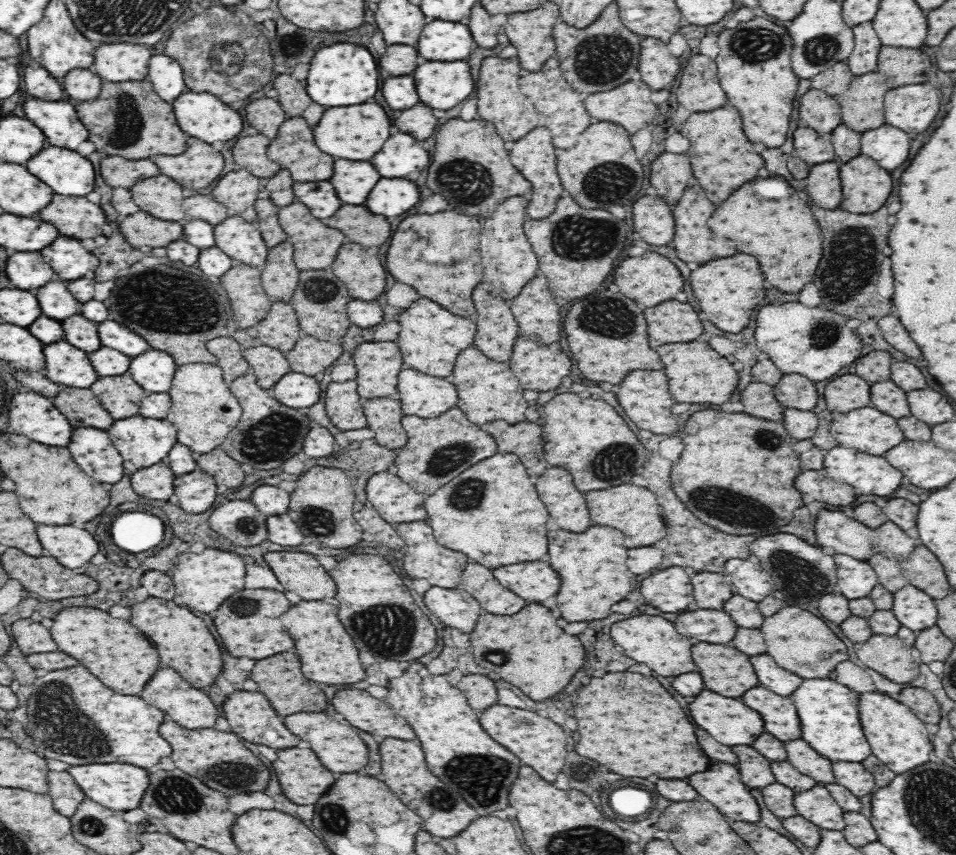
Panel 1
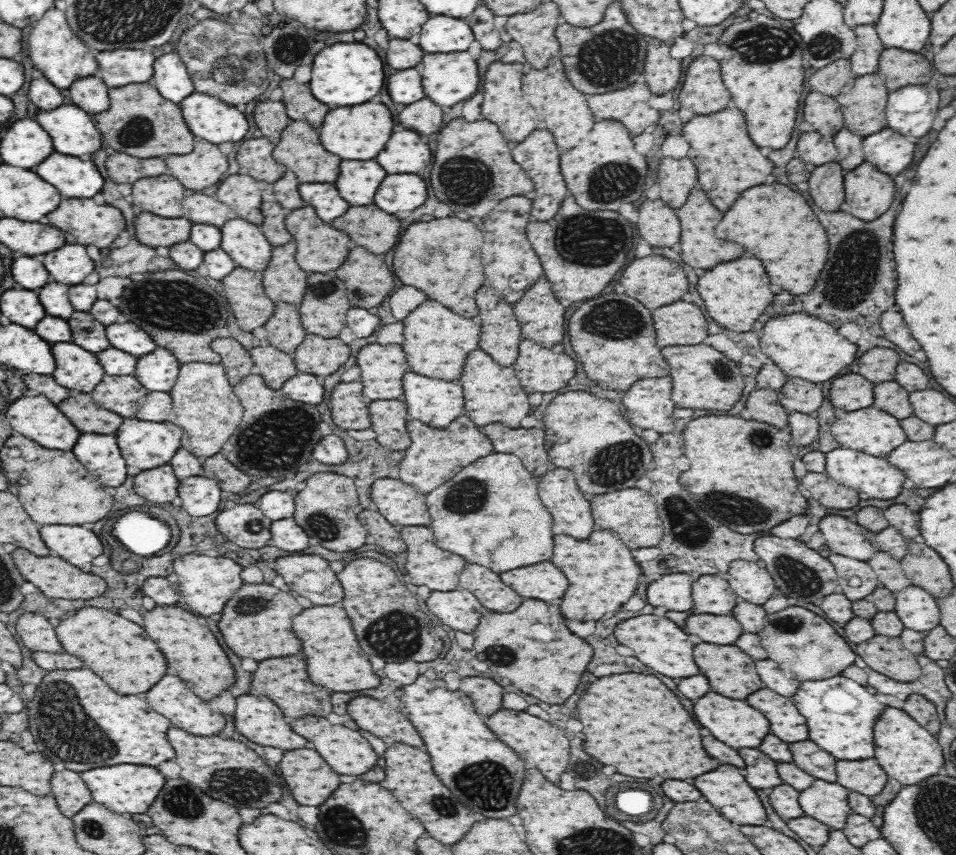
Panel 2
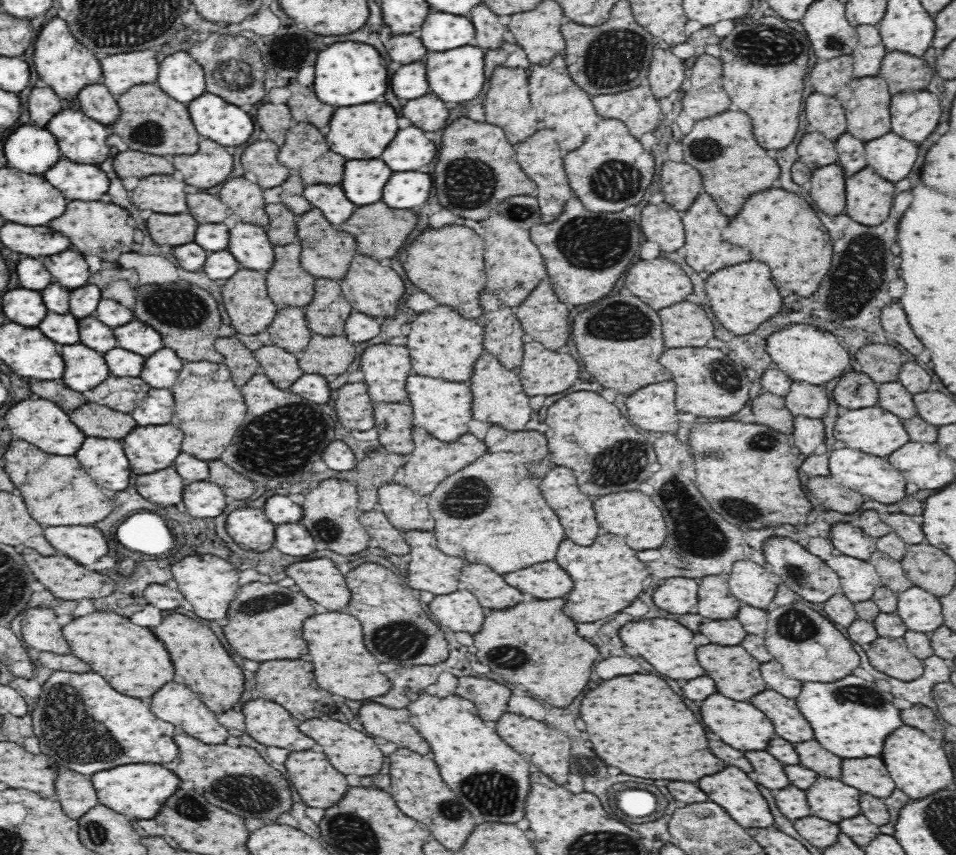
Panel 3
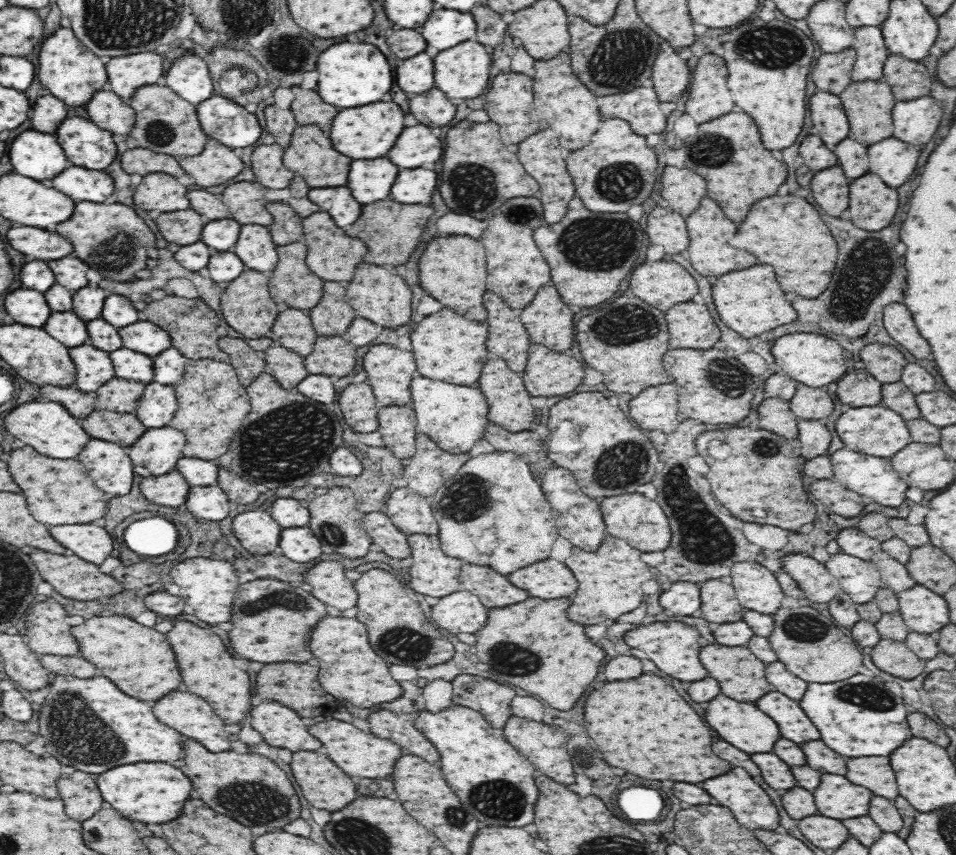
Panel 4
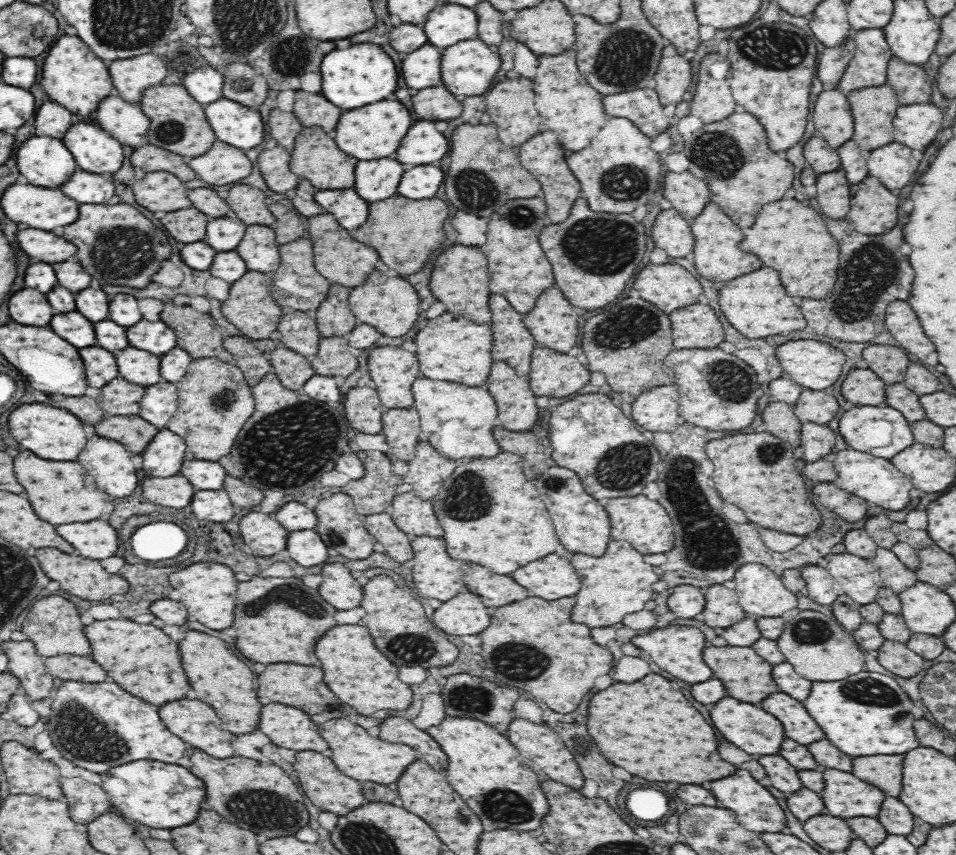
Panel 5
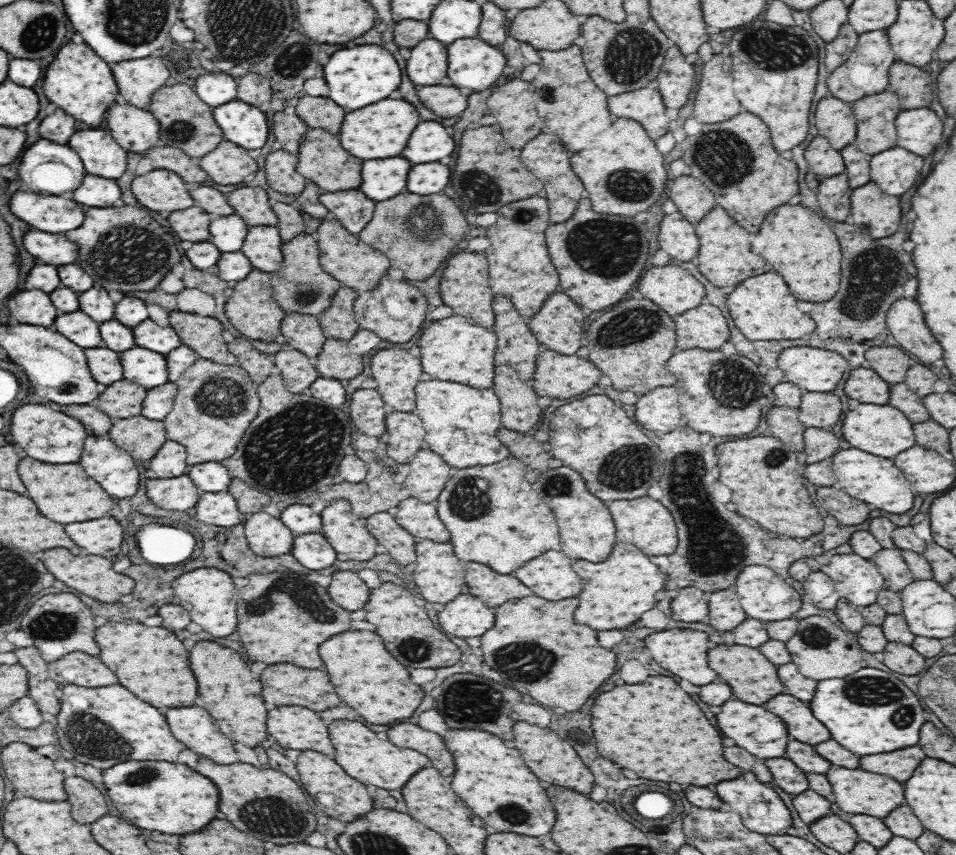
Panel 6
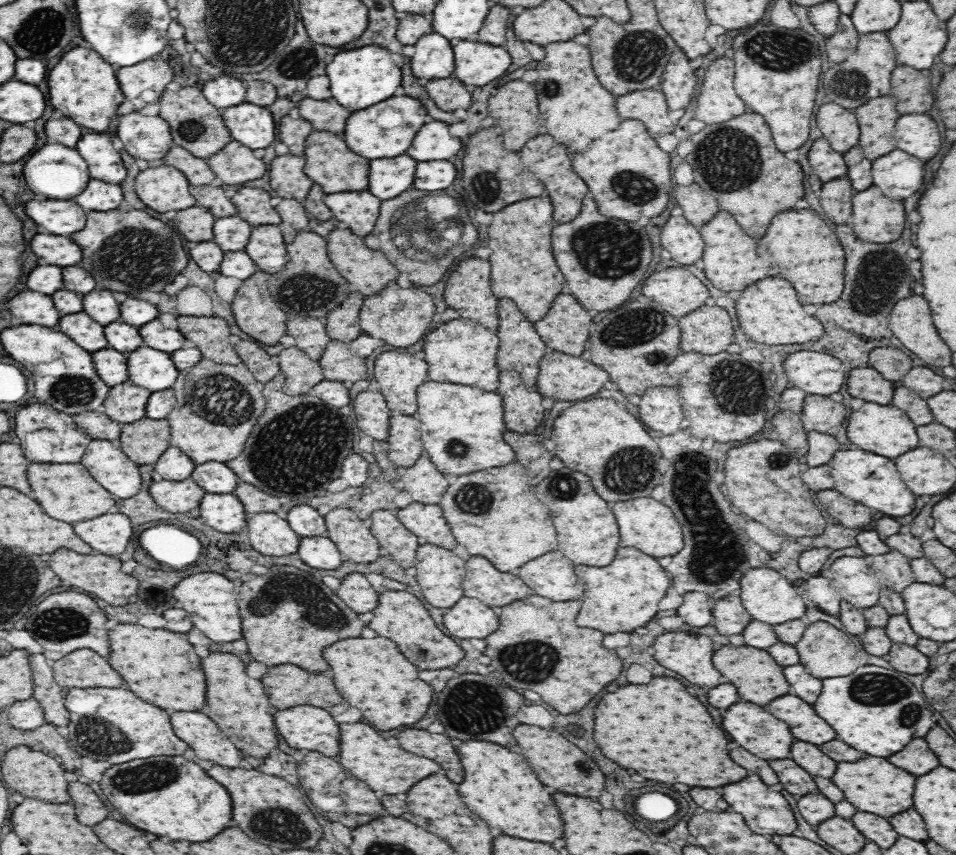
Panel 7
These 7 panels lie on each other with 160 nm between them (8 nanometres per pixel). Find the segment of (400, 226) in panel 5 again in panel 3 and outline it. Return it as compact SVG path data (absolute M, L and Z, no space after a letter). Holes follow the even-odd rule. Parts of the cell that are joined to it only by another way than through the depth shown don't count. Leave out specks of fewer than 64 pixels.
M376 202L376 204L368 204L368 206L358 208L350 216L350 220L340 224L338 228L356 236L358 252L374 256L376 260L392 258L404 246L410 230L414 228L414 214L410 210L396 210L396 208L388 208L384 202Z

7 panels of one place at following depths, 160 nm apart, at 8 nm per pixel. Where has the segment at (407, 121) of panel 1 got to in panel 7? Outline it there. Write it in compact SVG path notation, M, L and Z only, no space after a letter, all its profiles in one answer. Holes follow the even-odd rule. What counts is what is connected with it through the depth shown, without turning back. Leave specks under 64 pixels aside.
M454 78L432 80L432 82L426 84L426 90L428 90L430 98L434 98L438 108L444 110L444 112L468 108L472 103L471 93L466 90L462 82L458 82Z

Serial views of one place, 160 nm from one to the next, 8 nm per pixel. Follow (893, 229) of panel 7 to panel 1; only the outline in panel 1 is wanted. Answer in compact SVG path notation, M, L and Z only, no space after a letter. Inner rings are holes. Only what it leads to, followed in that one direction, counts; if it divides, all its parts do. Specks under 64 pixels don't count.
M856 156L852 160L848 160L846 164L840 166L840 178L842 178L842 192L844 192L844 200L842 206L848 212L854 214L866 214L866 212L876 212L880 206L884 206L884 202L888 200L890 192L892 192L892 180L890 174L886 170L882 170L872 158L868 156Z

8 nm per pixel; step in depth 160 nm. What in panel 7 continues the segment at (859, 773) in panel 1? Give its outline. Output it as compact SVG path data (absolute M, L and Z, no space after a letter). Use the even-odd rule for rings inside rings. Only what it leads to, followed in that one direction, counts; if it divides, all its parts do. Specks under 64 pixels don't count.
M922 738L912 740L902 752L898 752L886 760L892 762L894 766L914 774L914 776L926 774L939 765L938 757L928 748L928 744Z

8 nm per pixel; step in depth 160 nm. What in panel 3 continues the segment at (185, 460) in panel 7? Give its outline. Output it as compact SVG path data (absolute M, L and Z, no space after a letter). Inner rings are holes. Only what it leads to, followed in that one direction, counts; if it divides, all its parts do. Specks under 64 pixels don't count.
M172 424L134 426L122 444L132 474L150 474L172 466L180 454L183 438L183 431Z

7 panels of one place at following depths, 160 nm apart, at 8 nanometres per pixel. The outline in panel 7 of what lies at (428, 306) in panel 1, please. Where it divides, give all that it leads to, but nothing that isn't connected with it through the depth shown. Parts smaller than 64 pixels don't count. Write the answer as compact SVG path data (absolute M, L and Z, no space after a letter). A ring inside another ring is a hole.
M463 317L450 320L424 338L423 352L426 352L424 358L428 362L428 376L430 380L470 384L492 392L498 388L498 366L496 366L498 346L500 344L496 332L484 326L478 328L474 326L472 320Z

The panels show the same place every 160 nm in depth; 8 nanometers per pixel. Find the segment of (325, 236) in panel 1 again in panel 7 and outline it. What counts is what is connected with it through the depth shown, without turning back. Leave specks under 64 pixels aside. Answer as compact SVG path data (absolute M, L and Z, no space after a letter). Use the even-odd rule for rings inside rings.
M336 228L326 236L328 259L354 290L365 296L378 294L390 281L395 280L400 270L394 266L382 251L368 248L363 239L354 236L349 228Z

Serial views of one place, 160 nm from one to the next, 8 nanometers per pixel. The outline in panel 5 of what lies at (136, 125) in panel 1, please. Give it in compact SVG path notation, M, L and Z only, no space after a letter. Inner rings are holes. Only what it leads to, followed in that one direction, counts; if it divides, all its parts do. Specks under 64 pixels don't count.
M161 85L146 88L144 96L139 100L144 115L150 119L148 126L148 142L152 146L170 150L170 152L182 155L185 158L194 158L212 148L217 140L212 127L205 115L206 106L194 100L186 88L182 85Z

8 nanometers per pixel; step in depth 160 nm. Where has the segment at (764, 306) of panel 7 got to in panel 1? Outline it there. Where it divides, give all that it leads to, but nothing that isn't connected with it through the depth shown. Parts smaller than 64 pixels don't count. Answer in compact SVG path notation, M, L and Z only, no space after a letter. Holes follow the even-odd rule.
M736 254L730 258L720 258L720 260L702 264L690 274L690 282L696 292L694 296L698 296L704 314L708 314L708 318L718 328L734 334L748 326L752 312L758 306L758 300L762 300L764 296L764 286L762 286L764 276L760 272L756 258L748 254ZM728 288L730 288L730 294L728 294Z

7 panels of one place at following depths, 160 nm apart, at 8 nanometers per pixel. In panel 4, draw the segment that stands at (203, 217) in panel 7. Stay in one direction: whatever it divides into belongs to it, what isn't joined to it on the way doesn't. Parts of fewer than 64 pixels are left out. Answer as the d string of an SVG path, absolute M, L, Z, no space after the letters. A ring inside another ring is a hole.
M178 210L178 212L166 212L156 218L160 234L168 242L176 242L180 246L188 246L200 241L202 232L202 220L200 214L194 210Z

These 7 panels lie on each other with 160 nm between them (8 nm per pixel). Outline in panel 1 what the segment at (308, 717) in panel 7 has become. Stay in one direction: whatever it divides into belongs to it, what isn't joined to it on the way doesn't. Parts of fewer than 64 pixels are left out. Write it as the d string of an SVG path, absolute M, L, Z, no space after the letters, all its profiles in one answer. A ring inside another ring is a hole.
M236 690L234 694L230 694L226 700L224 700L224 716L228 718L230 722L230 732L236 732L240 734L244 740L250 740L254 744L262 744L262 742L270 742L270 744L264 744L264 746L270 746L270 748L294 748L294 744L300 742L298 736L292 736L282 720L278 718L278 714L274 712L274 708L270 706L270 702L266 700L264 694L260 692L246 692L246 690ZM276 740L276 744L274 744Z

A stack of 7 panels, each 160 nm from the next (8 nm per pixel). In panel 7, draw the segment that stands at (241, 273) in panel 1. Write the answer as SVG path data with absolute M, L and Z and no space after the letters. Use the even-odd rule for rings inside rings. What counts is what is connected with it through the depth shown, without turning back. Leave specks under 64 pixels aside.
M257 270L250 278L242 281L238 287L236 296L231 302L231 310L236 318L239 328L249 334L256 341L267 345L274 345L287 334L287 312L279 308L278 303L270 296L269 275L267 272Z

